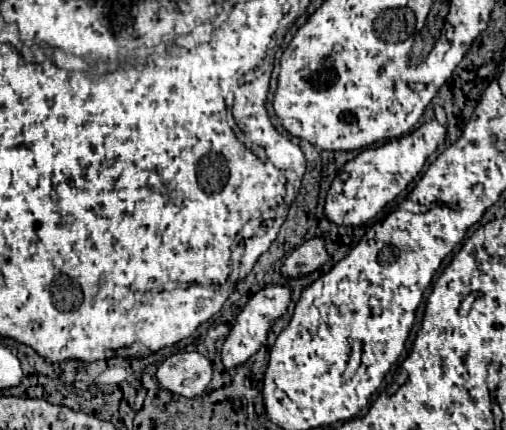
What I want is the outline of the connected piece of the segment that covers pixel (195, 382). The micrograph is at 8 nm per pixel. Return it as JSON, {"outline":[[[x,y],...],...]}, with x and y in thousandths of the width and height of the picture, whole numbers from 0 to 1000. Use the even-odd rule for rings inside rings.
{"outline":[[[393,819],[342,823],[310,860],[310,884],[322,902],[370,926],[397,921],[413,898],[417,874],[417,847]]]}

